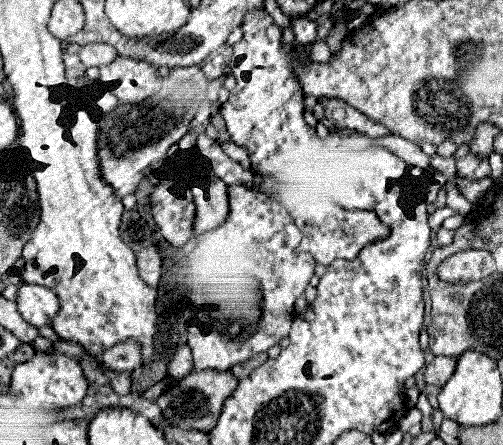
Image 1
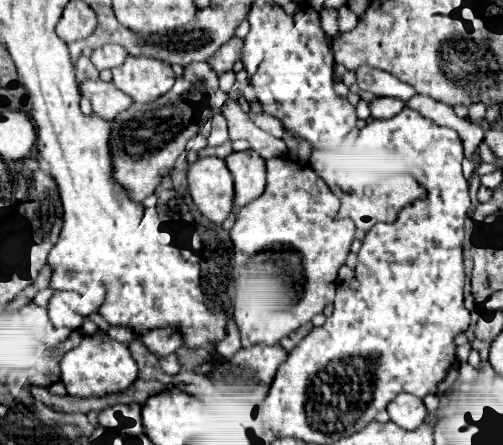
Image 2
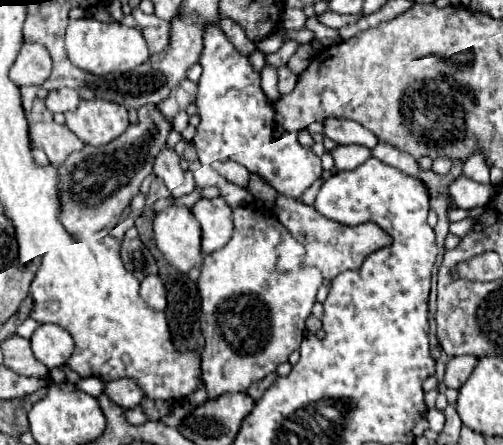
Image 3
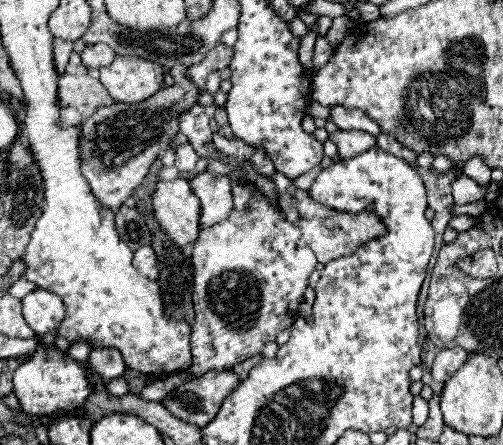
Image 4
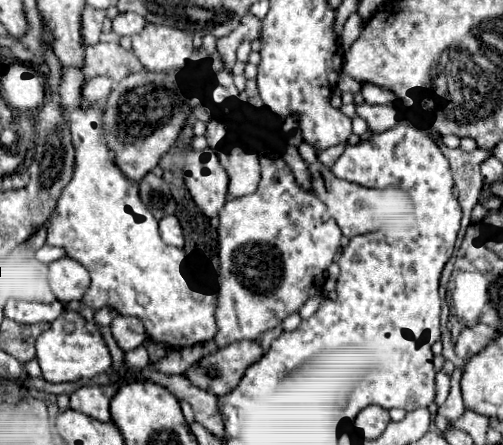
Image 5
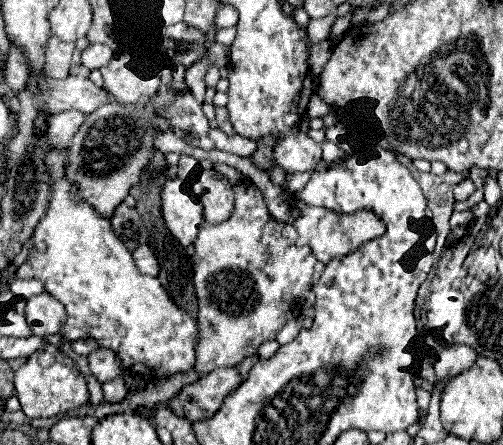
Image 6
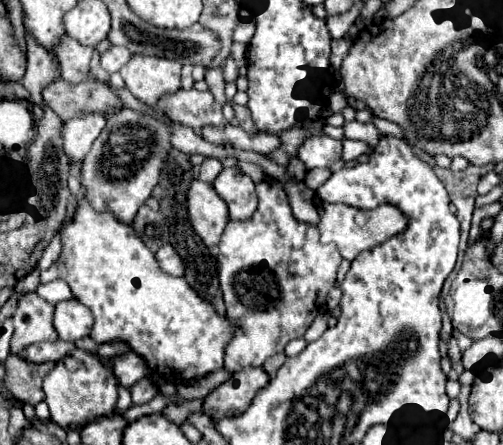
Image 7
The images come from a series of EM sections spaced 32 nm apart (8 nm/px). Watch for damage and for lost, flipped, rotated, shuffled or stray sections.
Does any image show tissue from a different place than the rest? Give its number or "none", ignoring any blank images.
none

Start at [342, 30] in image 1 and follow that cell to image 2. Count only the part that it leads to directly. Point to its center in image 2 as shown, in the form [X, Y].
[358, 4]

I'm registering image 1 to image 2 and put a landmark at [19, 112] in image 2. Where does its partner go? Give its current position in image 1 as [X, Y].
[4, 104]

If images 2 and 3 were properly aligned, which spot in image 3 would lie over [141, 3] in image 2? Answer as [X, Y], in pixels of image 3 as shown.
[94, 47]

